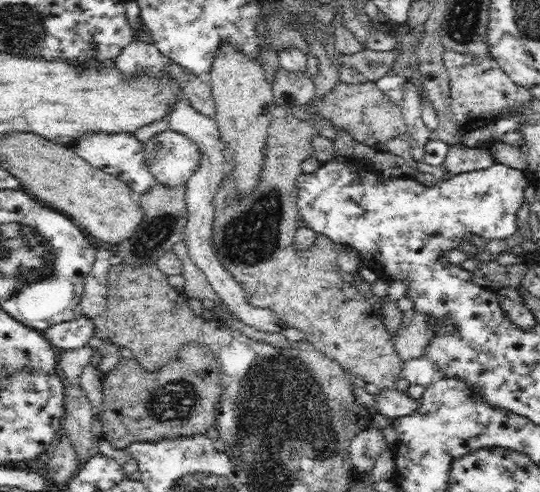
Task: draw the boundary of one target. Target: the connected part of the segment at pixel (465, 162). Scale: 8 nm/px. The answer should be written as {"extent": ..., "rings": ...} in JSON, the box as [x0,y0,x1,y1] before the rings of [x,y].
{"extent":[444,146,498,175],"rings":[[[448,146],[446,161],[444,164],[454,175],[469,171],[484,170],[498,162],[489,153],[483,151],[481,147],[468,148],[467,146]]]}

